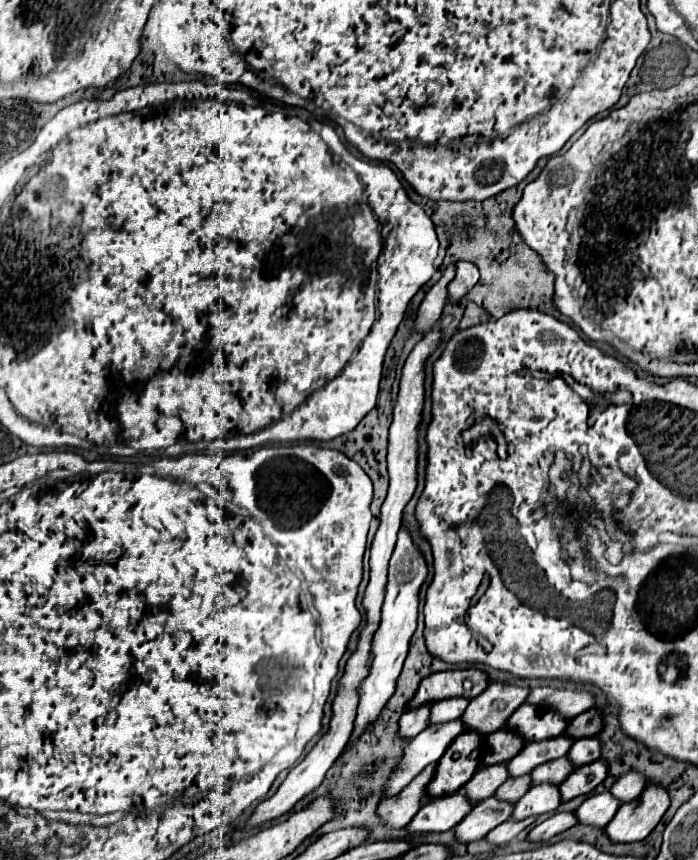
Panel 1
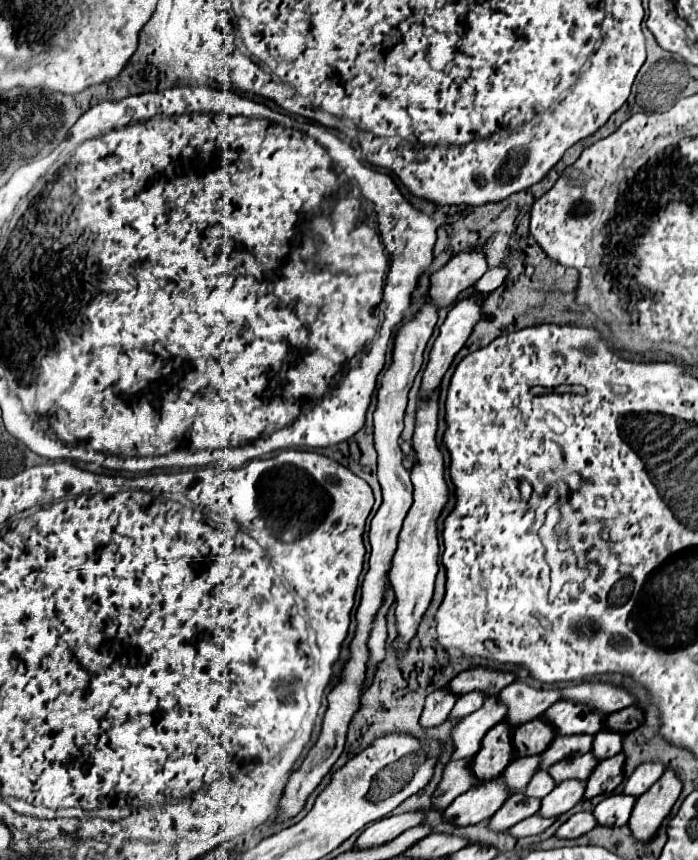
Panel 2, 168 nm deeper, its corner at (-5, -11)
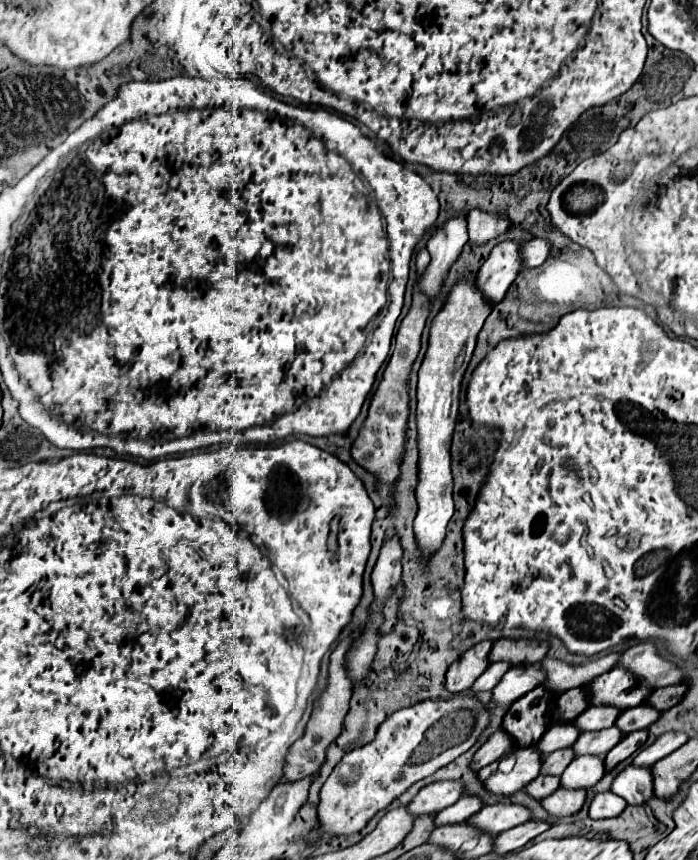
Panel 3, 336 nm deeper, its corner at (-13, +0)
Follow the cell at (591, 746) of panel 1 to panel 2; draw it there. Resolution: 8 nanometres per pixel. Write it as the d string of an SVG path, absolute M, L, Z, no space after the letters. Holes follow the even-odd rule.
M601 730L595 734L595 742L593 742L593 750L599 756L599 760L603 758L611 758L615 754L621 752L623 748L623 736L621 732L611 732L611 730Z

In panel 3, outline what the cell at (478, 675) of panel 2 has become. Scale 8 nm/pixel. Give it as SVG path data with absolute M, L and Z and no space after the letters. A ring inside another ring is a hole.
M501 639L493 643L493 649L489 653L489 661L507 661L513 667L517 665L531 665L545 657L547 645L545 643L533 643L533 641L509 641Z

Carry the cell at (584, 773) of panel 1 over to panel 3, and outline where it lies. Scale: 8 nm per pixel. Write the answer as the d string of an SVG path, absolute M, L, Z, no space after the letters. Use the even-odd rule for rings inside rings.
M633 731L629 735L625 735L605 757L605 771L615 769L619 763L623 763L629 755L633 755L639 747L643 747L647 741L647 731Z

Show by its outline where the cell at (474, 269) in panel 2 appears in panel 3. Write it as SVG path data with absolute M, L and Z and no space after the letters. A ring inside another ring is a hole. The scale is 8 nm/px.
M473 209L467 215L467 231L469 231L469 245L481 247L489 243L491 239L503 235L509 229L509 221L503 217L495 217L489 213L483 213L479 209Z

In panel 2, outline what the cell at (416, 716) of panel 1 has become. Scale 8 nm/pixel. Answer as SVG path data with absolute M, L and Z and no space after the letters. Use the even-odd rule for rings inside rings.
M447 686L431 692L431 696L427 696L427 704L425 704L425 710L423 710L423 716L421 716L421 726L433 728L433 726L445 722L445 718L449 716L451 708L457 702L457 698L459 696L449 692Z

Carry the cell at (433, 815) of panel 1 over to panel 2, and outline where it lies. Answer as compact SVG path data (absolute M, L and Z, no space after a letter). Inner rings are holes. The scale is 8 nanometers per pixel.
M493 778L483 784L475 784L473 788L457 796L443 812L443 816L457 826L479 824L481 820L489 820L507 798L509 790L505 782L501 778Z

